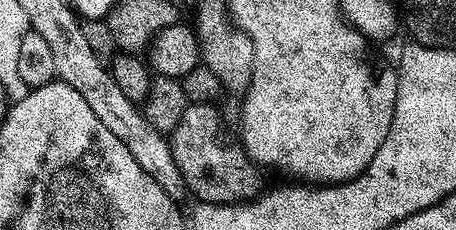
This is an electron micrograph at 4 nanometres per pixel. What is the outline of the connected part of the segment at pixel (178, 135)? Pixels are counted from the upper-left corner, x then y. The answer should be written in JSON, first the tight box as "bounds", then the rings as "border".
{"bounds":[167,104,262,204],"border":[[[187,104],[178,125],[167,136],[171,155],[185,179],[186,189],[190,193],[194,192],[200,203],[241,204],[245,200],[252,200],[262,191],[262,173],[258,165],[250,160],[244,147],[236,143],[225,144],[221,137],[223,116],[215,109],[213,104]]]}

